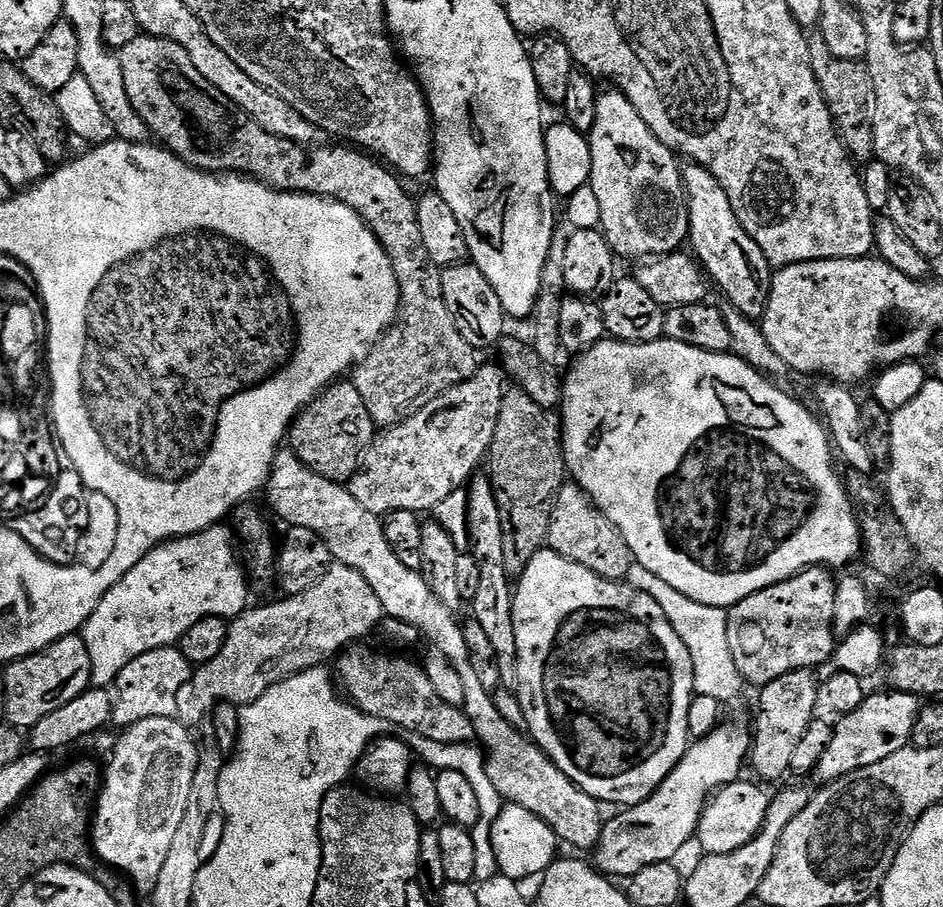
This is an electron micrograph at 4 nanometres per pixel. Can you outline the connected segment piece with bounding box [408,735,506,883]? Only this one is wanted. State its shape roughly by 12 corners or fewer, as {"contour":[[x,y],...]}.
{"contour":[[411,735],[413,753],[435,771],[456,770],[478,797],[475,881],[499,873],[492,828],[505,806],[475,745]]}

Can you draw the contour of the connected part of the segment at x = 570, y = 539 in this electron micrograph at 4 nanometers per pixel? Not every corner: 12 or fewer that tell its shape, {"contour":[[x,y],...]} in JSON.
{"contour":[[575,482],[565,483],[547,547],[627,581],[630,546]]}

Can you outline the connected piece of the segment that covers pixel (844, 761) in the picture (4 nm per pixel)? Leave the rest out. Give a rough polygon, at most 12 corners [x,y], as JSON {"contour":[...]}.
{"contour":[[873,691],[834,724],[827,786],[909,747],[922,700]]}

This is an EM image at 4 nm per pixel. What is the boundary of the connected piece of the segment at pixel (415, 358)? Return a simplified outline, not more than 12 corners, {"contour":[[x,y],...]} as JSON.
{"contour":[[174,42],[119,49],[149,133],[201,172],[338,200],[400,312],[350,376],[386,429],[476,374],[401,177],[262,130]]}

